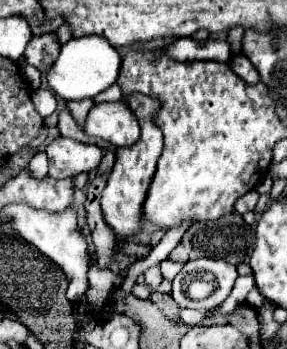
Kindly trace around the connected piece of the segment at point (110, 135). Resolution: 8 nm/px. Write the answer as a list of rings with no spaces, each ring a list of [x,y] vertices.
[[[126,101],[94,105],[86,117],[84,131],[114,147],[128,147],[140,137],[138,119]]]

